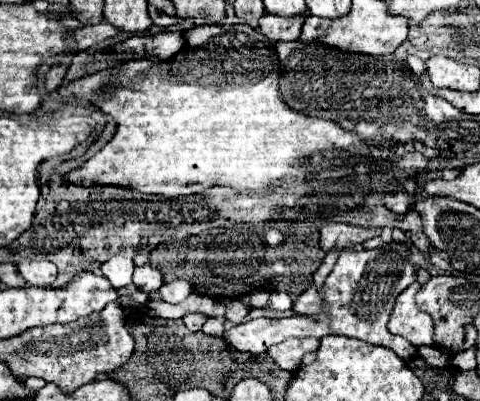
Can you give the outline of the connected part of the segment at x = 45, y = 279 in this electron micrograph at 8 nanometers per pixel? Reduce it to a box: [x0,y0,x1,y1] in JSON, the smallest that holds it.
[19,261,57,287]

